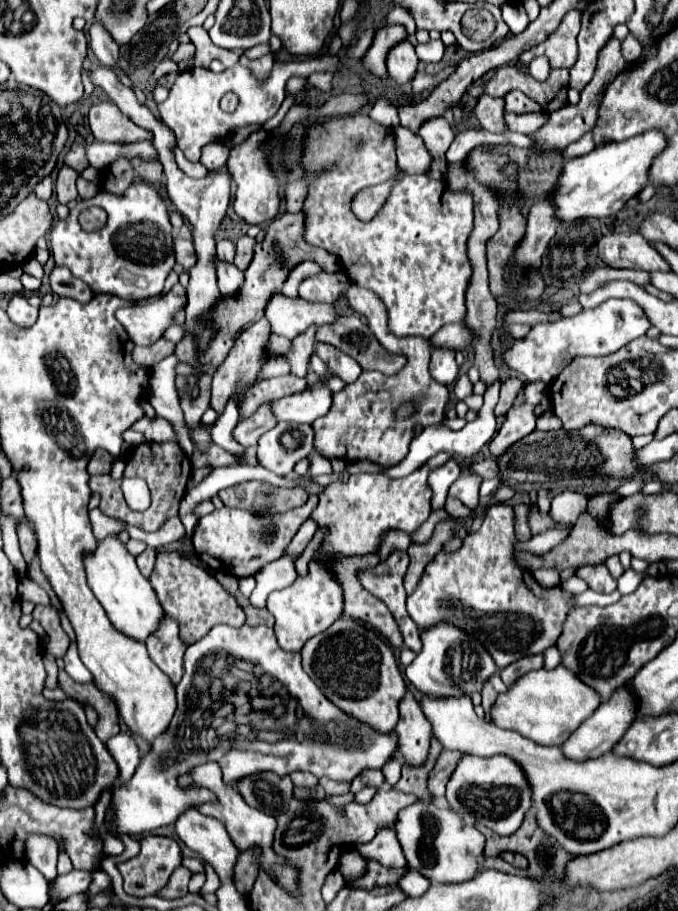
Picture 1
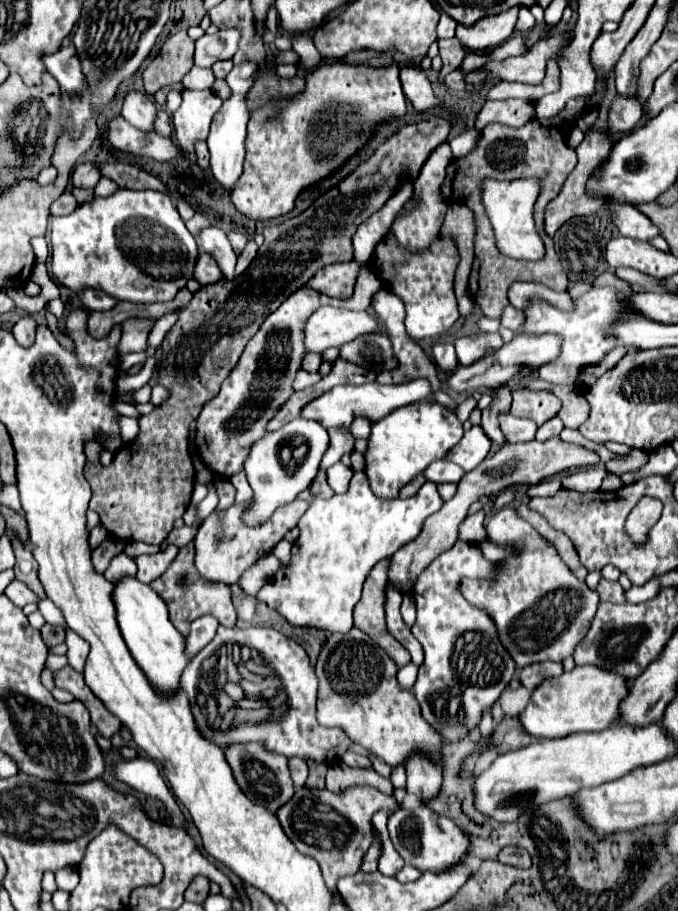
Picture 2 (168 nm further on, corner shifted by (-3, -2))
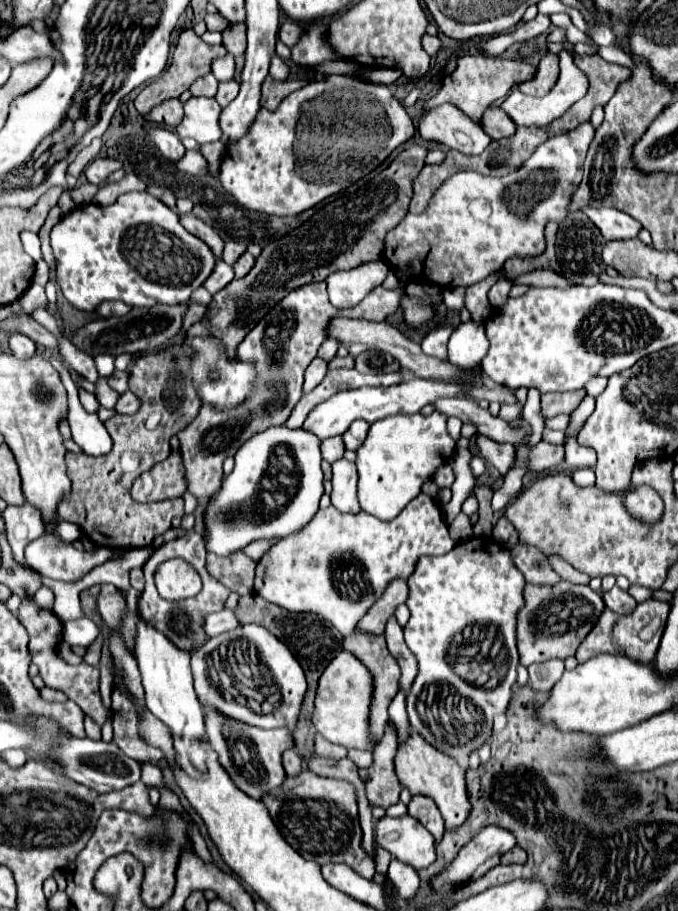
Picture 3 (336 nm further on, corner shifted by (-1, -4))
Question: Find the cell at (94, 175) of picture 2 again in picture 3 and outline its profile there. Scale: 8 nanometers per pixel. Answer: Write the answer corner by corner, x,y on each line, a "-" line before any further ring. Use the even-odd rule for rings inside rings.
96,158
96,160
92,160
92,162
86,166
84,176
86,176
88,182
100,186
100,184
102,184
102,182
112,174
112,172
116,172
116,170
120,170
120,168
122,168
122,164
120,164
118,160

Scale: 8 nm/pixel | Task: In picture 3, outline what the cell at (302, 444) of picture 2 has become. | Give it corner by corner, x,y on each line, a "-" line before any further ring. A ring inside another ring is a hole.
272,426
272,428
252,436
250,440
246,440
238,448
234,460
236,460
236,466
234,466
232,474
224,478
224,486
212,496
208,510
206,510
206,522
208,522
206,548
212,550
214,554
226,556
234,550
242,550
246,544
250,544
252,540
258,540
258,538
272,538
272,536
284,538
284,536
292,534
292,530
300,530
308,522
308,518
312,518
312,514
316,514
324,488
322,488
322,470
320,470
320,462
322,462
320,440
312,432
308,432
304,428
290,430
286,426
-
278,446
286,448
288,454
292,454
292,460
296,462
296,466
300,466
300,490
288,500
288,504
284,504
282,510
266,516
266,514
260,514
260,510
258,510
260,482
262,482
264,474
268,472
270,456
276,454

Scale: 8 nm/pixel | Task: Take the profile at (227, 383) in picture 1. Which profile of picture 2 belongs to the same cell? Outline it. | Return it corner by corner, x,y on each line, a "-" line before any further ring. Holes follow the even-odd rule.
362,270
354,288
354,296
348,300
330,298
322,292
294,292
282,306
264,320
260,330
252,336
246,350
242,352
238,364
224,380
216,398
208,400
196,418
196,436
194,446
198,450
204,466
222,478
230,478
232,474
242,470
242,464
250,452
252,442
266,434
266,424
276,416
278,408
294,394
292,382
296,372
300,370
302,358
306,354
302,324
312,316
320,306
336,306
348,310
368,310
372,298
378,290
382,290
384,282
370,270

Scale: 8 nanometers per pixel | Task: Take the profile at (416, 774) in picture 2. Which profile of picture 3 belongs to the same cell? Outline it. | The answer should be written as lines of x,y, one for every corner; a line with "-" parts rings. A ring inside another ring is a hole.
422,794
412,796
412,800
408,804
408,814
414,816
416,820
420,820
434,834
436,842
442,838
444,820
442,820
442,814
440,814
440,810
432,798
422,796

